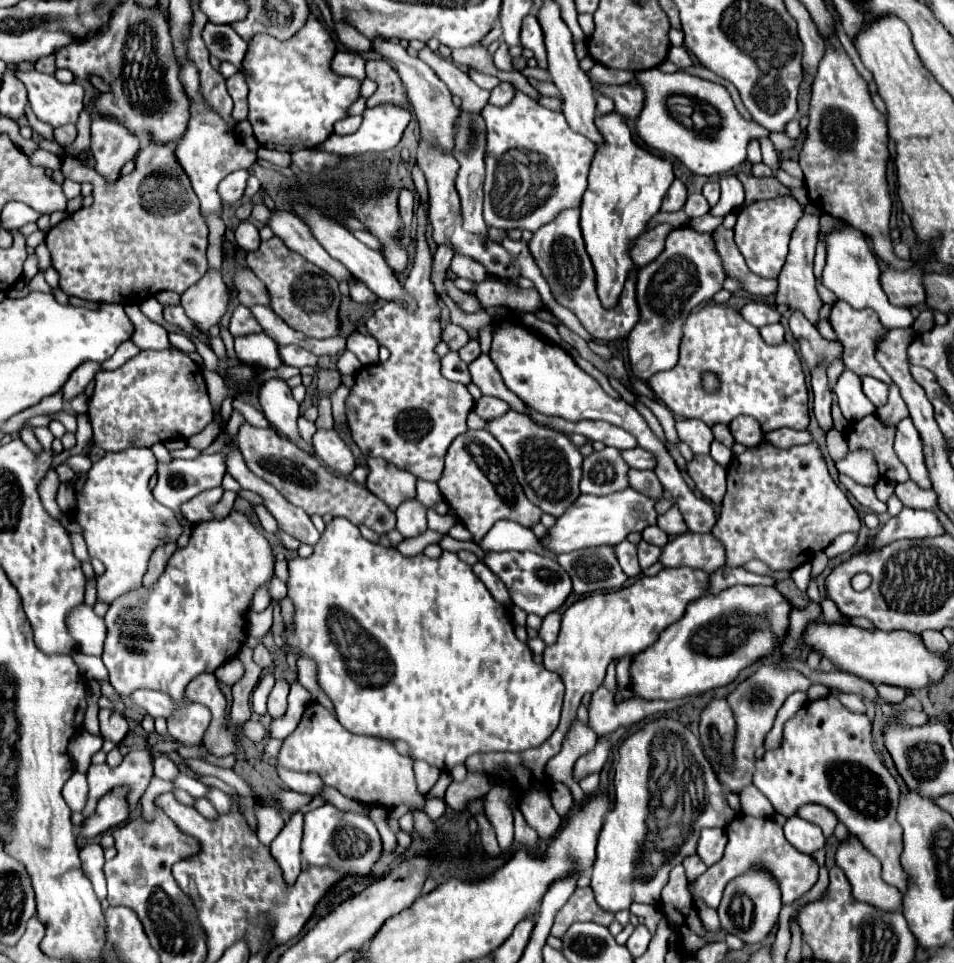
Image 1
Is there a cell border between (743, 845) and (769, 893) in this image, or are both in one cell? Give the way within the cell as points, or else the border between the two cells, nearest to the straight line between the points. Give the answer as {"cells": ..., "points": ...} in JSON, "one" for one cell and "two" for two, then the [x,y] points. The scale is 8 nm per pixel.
{"cells":"two","points":[[732,882],[736,877],[742,876],[744,873],[749,872],[749,870],[766,870],[768,875],[771,875],[772,879],[777,881],[784,905]]}

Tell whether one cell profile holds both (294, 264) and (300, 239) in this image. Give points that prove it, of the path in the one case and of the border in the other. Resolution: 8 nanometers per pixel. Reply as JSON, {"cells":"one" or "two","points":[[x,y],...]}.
{"cells":"two","points":[[275,236],[283,240],[287,248],[297,252],[305,260],[316,264],[325,272],[328,272],[339,283]]}

